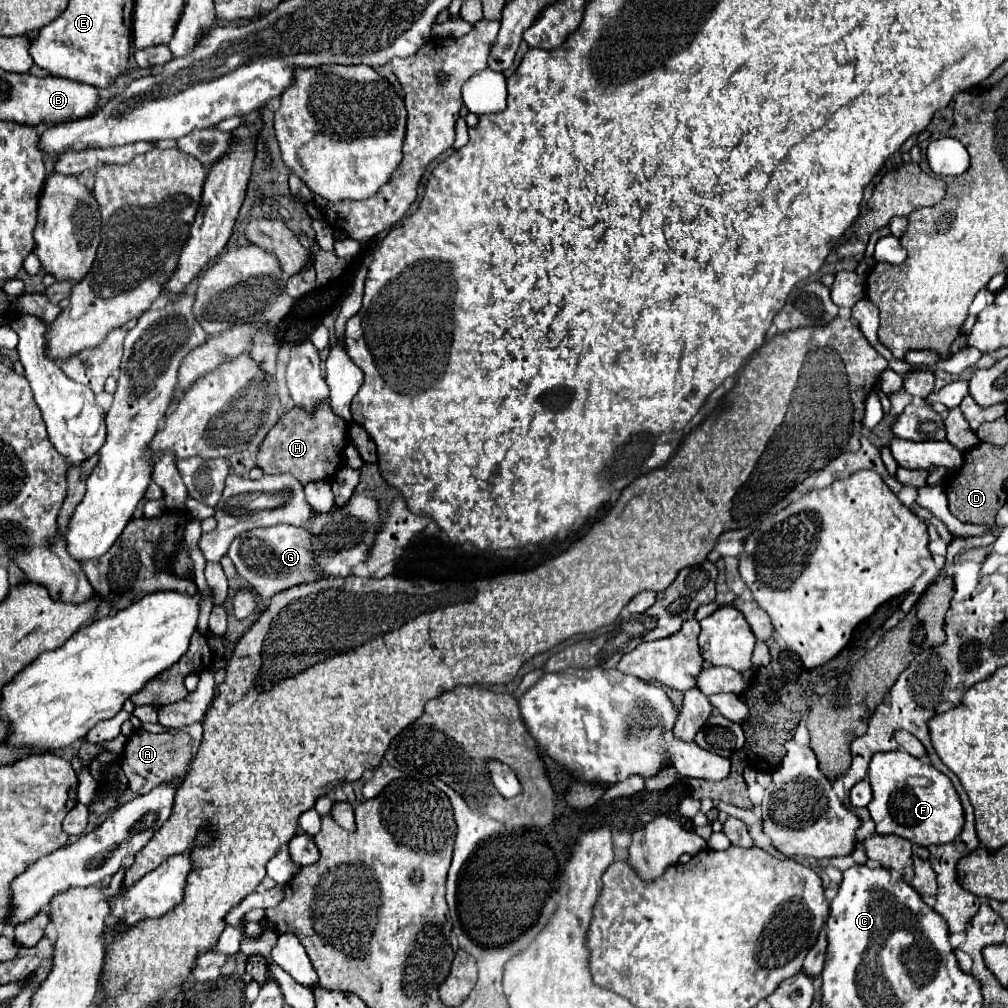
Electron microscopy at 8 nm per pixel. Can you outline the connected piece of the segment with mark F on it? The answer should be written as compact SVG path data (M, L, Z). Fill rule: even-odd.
M901 748L895 752L879 752L871 758L869 784L873 788L873 800L867 808L879 834L895 834L917 846L939 846L953 842L963 828L963 806L951 780ZM909 776L925 776L929 786L911 788L907 786Z

